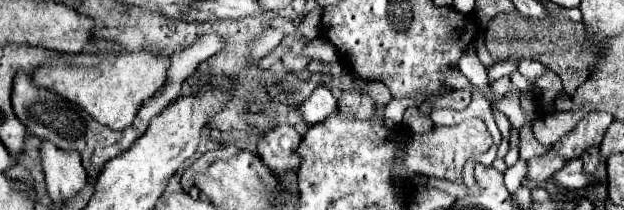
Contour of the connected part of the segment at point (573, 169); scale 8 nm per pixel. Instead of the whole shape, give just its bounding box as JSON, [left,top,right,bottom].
[551,160,595,190]

